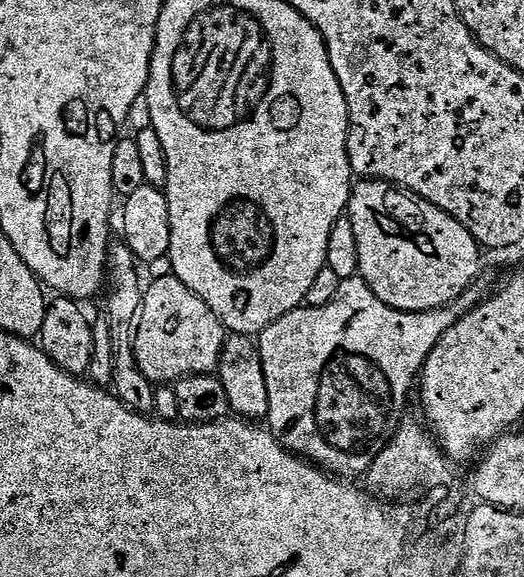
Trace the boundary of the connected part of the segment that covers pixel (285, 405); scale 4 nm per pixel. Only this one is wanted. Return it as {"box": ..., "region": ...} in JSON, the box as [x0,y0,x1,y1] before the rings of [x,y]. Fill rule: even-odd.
{"box":[259,276,487,480],"region":[[[359,276],[342,278],[339,284],[339,292],[335,292],[335,300],[331,300],[331,304],[323,304],[322,306],[302,305],[300,308],[291,311],[290,314],[285,314],[279,320],[272,322],[266,330],[261,331],[259,345],[263,356],[263,376],[267,376],[267,400],[269,401],[267,428],[277,438],[277,443],[296,454],[297,457],[313,463],[314,466],[320,466],[322,470],[342,480],[357,480],[360,474],[361,477],[368,475],[371,464],[375,464],[375,456],[379,456],[379,452],[383,452],[385,445],[392,440],[395,432],[401,426],[402,417],[406,413],[405,405],[409,402],[409,393],[412,390],[414,393],[415,383],[425,366],[425,361],[431,356],[435,344],[439,344],[441,337],[464,314],[469,313],[479,303],[485,301],[487,289],[485,290],[483,282],[481,280],[474,282],[455,301],[449,303],[448,306],[441,307],[440,310],[407,312],[383,304],[383,300],[379,300],[379,296],[375,296],[375,292],[371,292],[371,288]]]}

